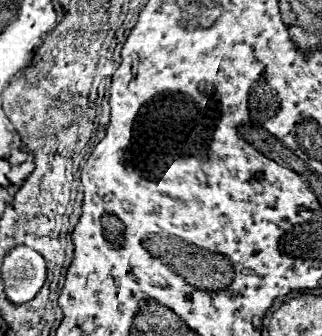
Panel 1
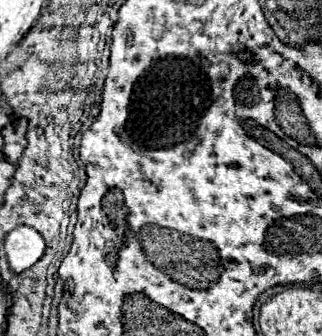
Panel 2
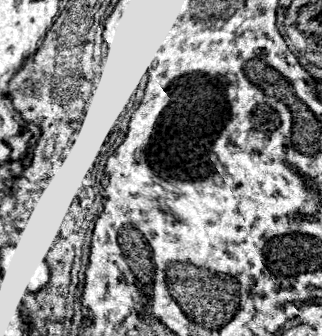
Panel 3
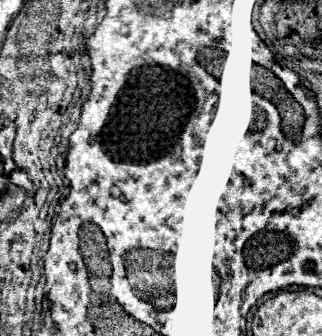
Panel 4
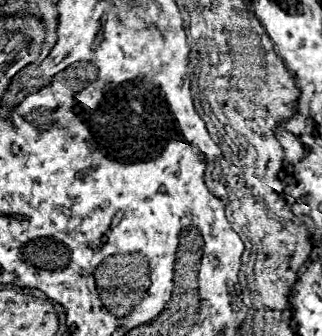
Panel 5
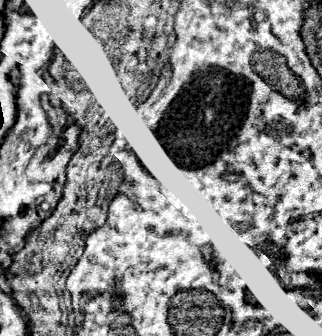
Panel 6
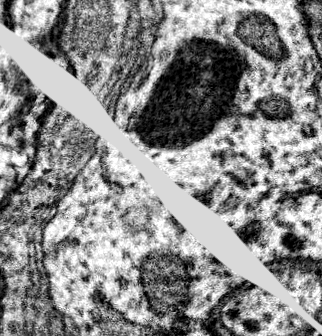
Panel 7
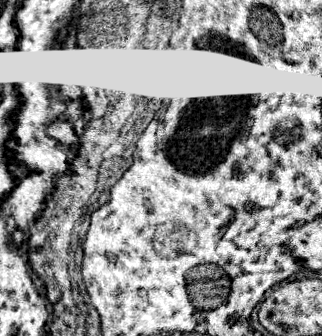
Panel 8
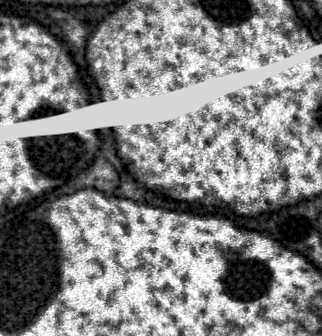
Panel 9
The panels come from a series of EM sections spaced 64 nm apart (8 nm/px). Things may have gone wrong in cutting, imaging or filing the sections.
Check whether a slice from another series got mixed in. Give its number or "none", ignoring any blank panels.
9

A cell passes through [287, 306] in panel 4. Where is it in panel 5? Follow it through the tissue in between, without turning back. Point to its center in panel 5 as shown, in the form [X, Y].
[6, 321]

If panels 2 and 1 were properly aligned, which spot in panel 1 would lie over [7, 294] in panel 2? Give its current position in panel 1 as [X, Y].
[7, 322]

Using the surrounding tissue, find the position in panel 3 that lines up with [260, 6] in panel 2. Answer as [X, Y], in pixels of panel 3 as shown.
[279, 29]

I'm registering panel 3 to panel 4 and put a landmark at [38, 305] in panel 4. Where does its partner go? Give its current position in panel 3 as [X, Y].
[79, 317]

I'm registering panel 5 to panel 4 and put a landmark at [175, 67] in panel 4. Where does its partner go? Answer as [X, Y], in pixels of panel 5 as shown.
[121, 83]

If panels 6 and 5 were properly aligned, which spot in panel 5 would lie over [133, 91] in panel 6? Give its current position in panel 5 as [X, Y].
[208, 107]

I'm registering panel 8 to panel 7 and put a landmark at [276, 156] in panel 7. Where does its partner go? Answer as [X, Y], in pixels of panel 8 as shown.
[284, 182]

